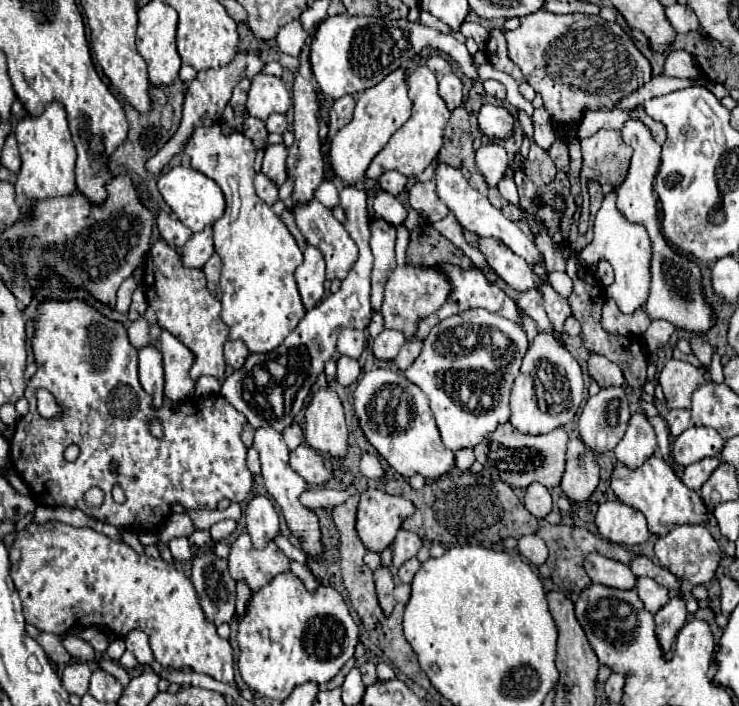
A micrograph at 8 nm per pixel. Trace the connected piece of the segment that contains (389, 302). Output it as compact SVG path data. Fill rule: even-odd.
M412 264L396 266L388 276L386 290L384 290L384 302L380 310L384 318L384 328L400 330L406 336L406 340L412 340L416 336L418 322L434 314L446 302L446 298L450 296L450 290L452 286L448 278L436 266L412 266Z

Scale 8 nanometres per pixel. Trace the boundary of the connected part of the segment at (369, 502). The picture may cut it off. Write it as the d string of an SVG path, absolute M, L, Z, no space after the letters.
M368 488L360 500L358 536L372 552L384 552L392 546L402 522L414 514L414 504L402 496L390 496L378 488Z

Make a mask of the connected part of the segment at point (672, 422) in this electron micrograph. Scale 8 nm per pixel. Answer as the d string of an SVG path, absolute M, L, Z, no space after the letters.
M689 409L670 410L670 412L666 414L666 422L668 422L670 434L672 434L674 438L680 436L686 428L690 428L693 425Z

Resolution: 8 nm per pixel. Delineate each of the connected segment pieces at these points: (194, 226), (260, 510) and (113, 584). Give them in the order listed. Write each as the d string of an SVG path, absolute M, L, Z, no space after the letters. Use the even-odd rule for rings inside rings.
M176 166L176 168L168 170L166 174L160 176L158 190L164 196L166 204L172 208L172 212L176 212L178 220L184 226L188 226L192 232L200 232L200 230L204 230L206 226L212 226L216 220L220 220L224 216L226 200L224 200L220 186L212 178L208 178L202 172L196 172L192 168Z
M256 496L250 500L246 510L246 530L256 550L262 550L268 542L276 540L280 532L278 512L266 496Z
M32 522L18 532L10 546L10 576L22 598L26 624L32 624L42 632L64 636L72 628L96 624L100 630L112 630L112 634L122 638L130 630L138 628L150 636L150 646L160 666L188 666L194 672L234 684L234 658L230 642L220 638L216 634L216 626L204 620L204 612L198 604L198 596L190 578L166 564L162 558L154 560L140 556L128 544L114 542L92 528L74 528L62 522L46 522L40 526Z

